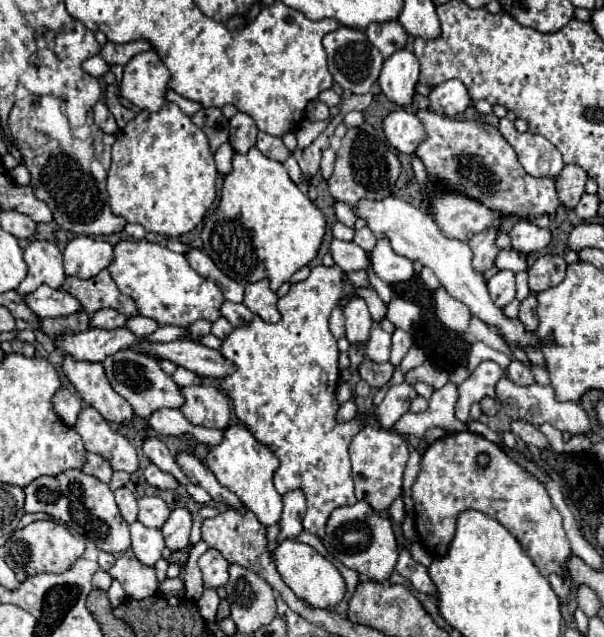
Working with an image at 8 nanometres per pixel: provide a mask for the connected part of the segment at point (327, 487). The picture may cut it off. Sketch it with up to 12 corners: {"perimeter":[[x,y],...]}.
{"perimeter":[[315,266],[217,352],[235,416],[325,536],[355,504],[329,314],[353,286]]}

